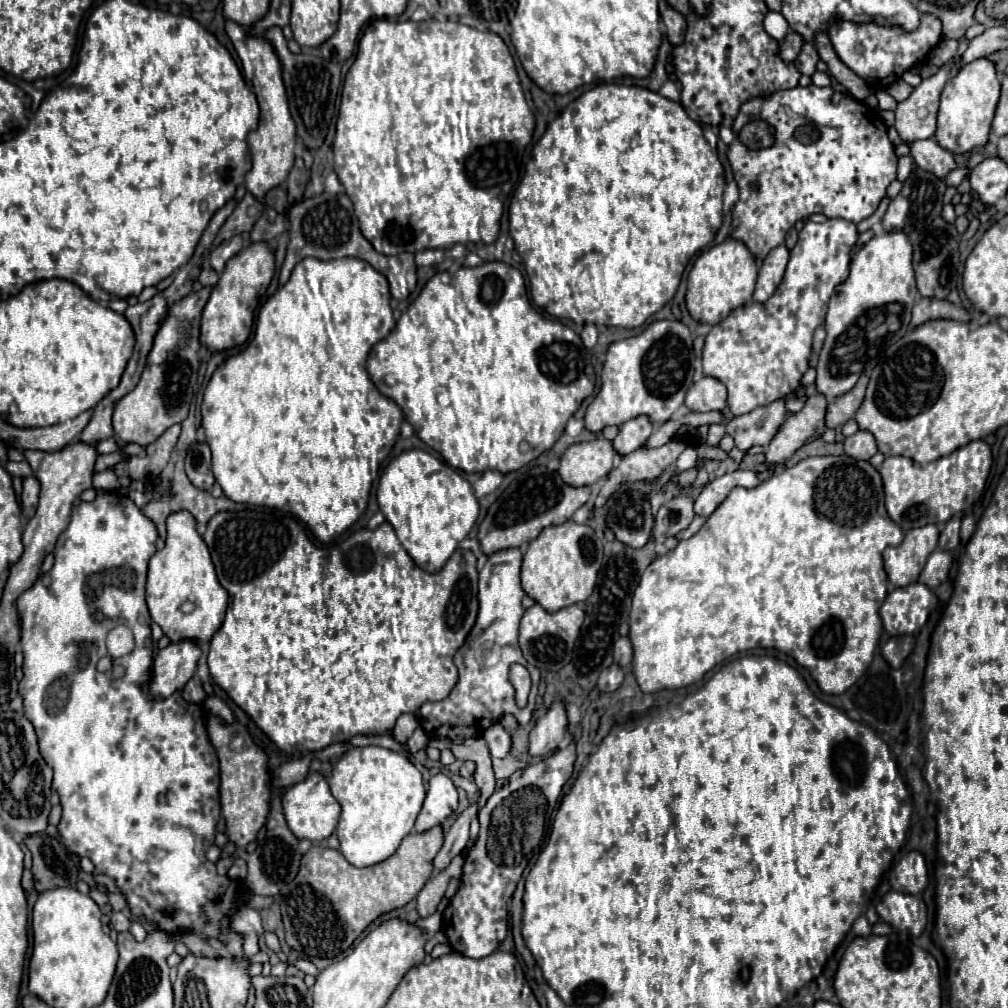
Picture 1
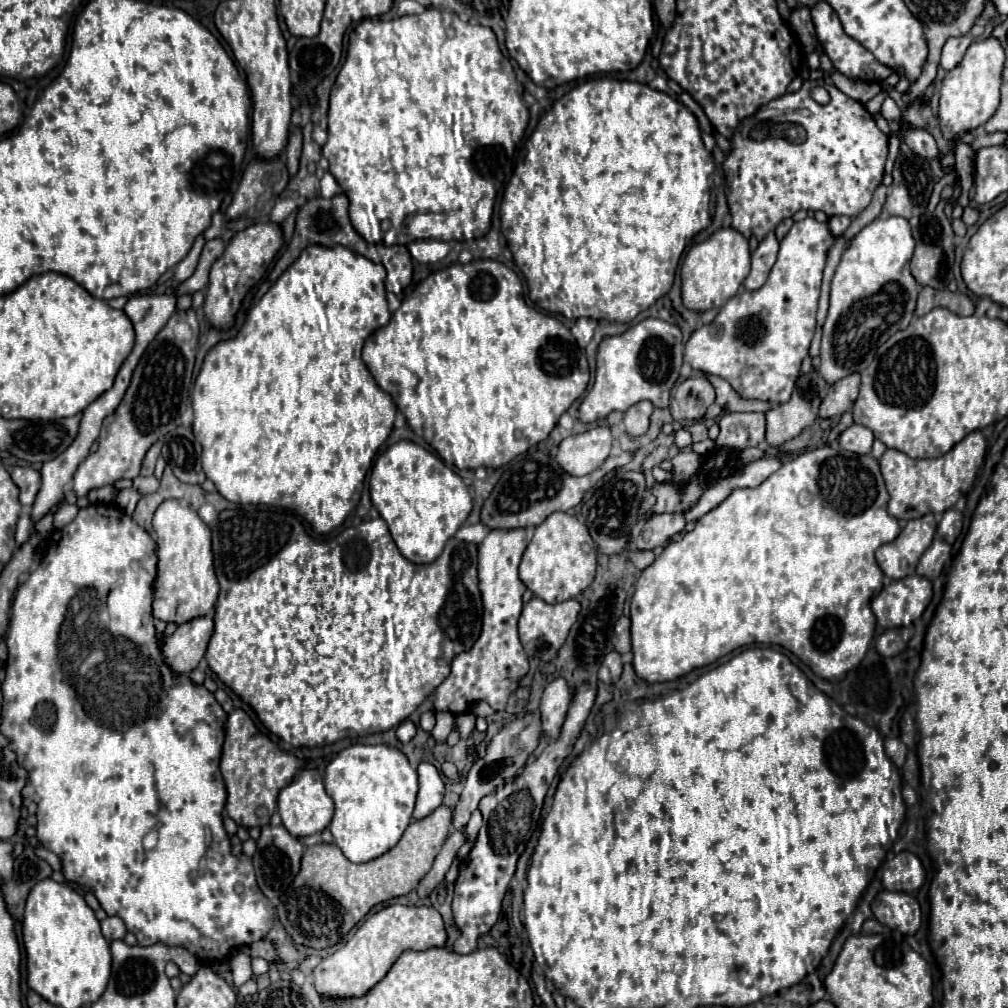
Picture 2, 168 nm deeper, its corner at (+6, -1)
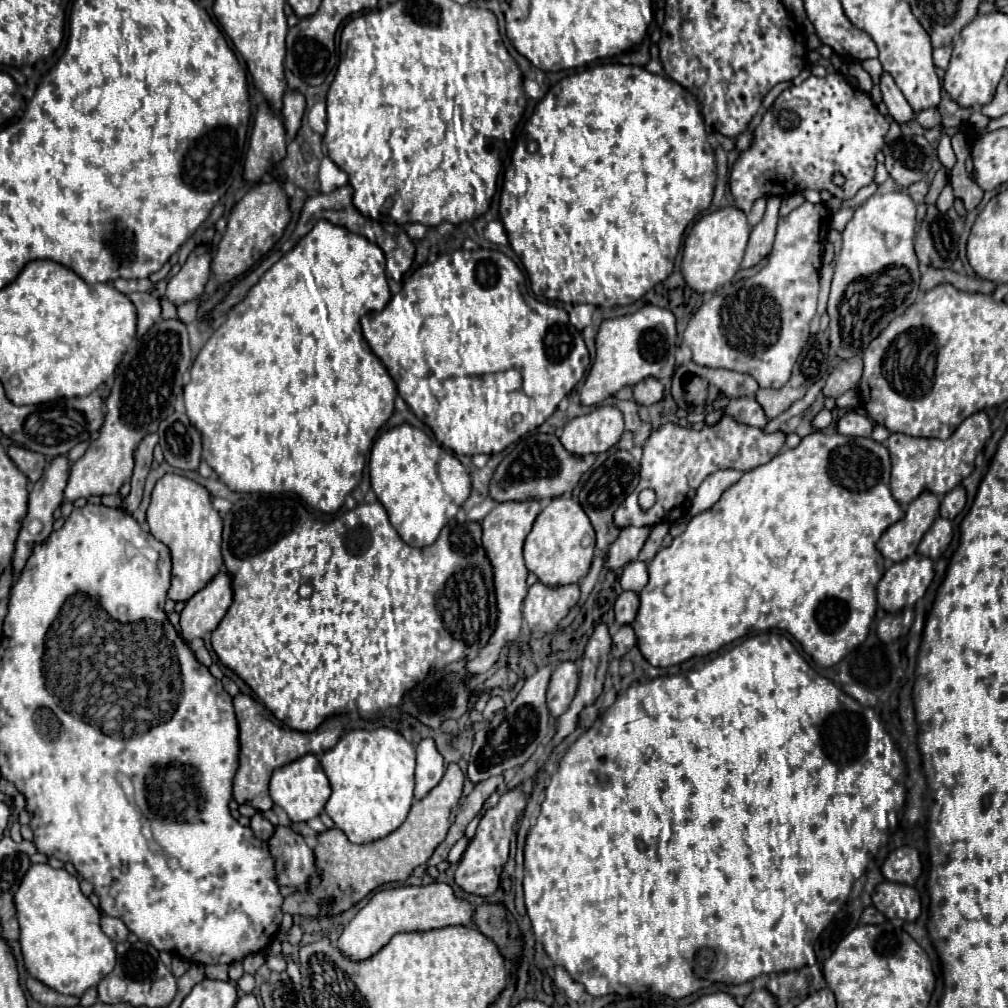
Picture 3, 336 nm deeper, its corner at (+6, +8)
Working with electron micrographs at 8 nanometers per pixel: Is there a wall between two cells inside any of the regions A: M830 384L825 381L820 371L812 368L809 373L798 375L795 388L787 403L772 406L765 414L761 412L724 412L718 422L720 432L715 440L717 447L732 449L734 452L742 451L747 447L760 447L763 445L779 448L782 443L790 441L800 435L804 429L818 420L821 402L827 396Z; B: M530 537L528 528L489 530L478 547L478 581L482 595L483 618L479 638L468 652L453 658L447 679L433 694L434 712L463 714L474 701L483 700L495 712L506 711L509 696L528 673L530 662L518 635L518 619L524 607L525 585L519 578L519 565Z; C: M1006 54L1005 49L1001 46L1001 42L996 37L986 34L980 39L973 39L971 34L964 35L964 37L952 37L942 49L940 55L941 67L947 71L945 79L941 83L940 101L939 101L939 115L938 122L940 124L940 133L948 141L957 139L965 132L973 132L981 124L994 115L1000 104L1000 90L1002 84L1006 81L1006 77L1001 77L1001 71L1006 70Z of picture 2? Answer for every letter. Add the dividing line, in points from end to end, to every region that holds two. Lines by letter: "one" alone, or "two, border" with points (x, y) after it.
A: two, border (765, 414), (765, 429), (765, 444)
B: one
C: two, border (973, 39), (961, 60), (947, 71)

